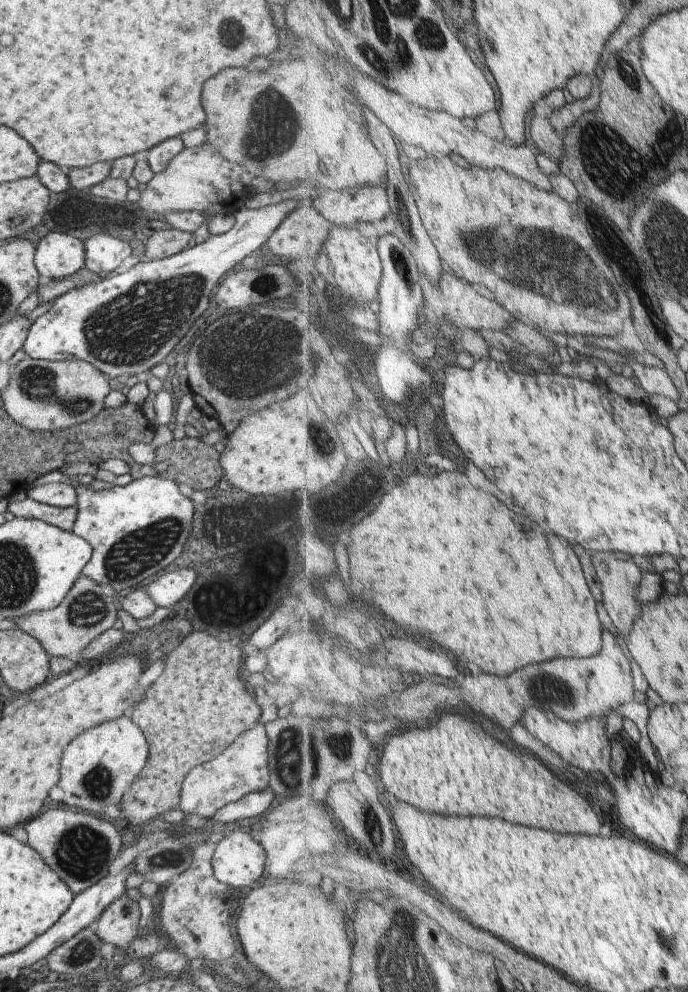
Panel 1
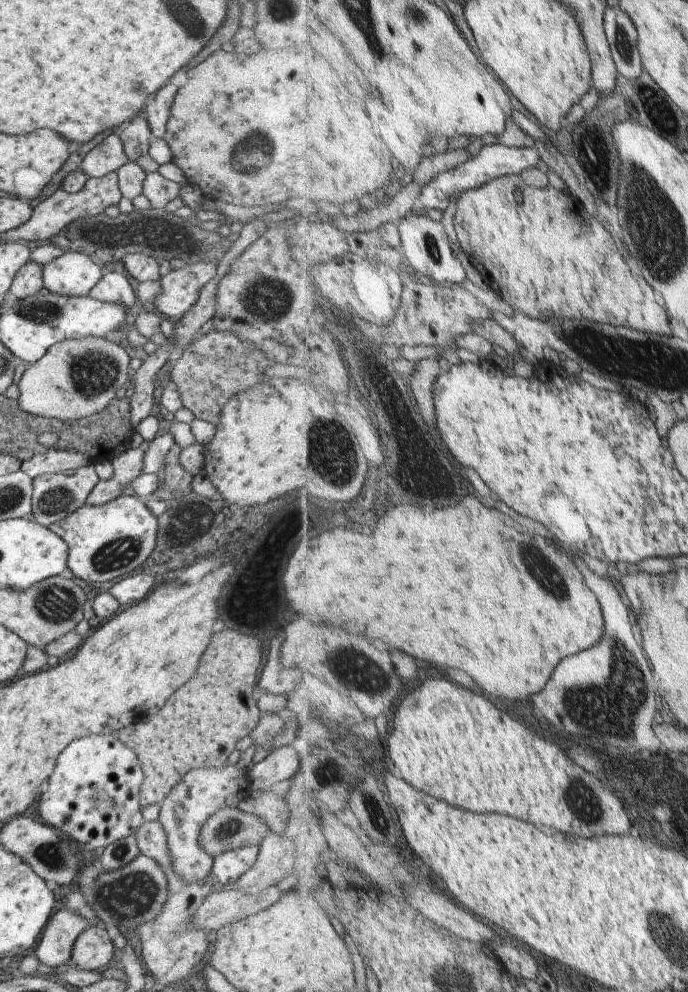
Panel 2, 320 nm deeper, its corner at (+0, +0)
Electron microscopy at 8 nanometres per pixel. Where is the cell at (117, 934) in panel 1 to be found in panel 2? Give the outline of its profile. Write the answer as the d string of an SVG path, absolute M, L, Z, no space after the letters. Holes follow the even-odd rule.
M101 925L81 931L73 941L70 952L72 966L90 971L101 971L114 956L115 950Z

